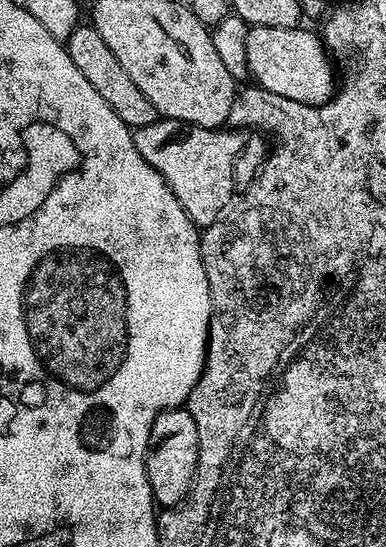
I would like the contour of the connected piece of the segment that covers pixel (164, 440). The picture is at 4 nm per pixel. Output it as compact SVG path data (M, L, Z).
M187 407L167 408L165 412L158 414L158 418L154 418L154 426L150 430L148 439L148 456L144 459L144 465L153 501L161 509L175 508L186 499L198 466L198 426L194 426L194 418Z

